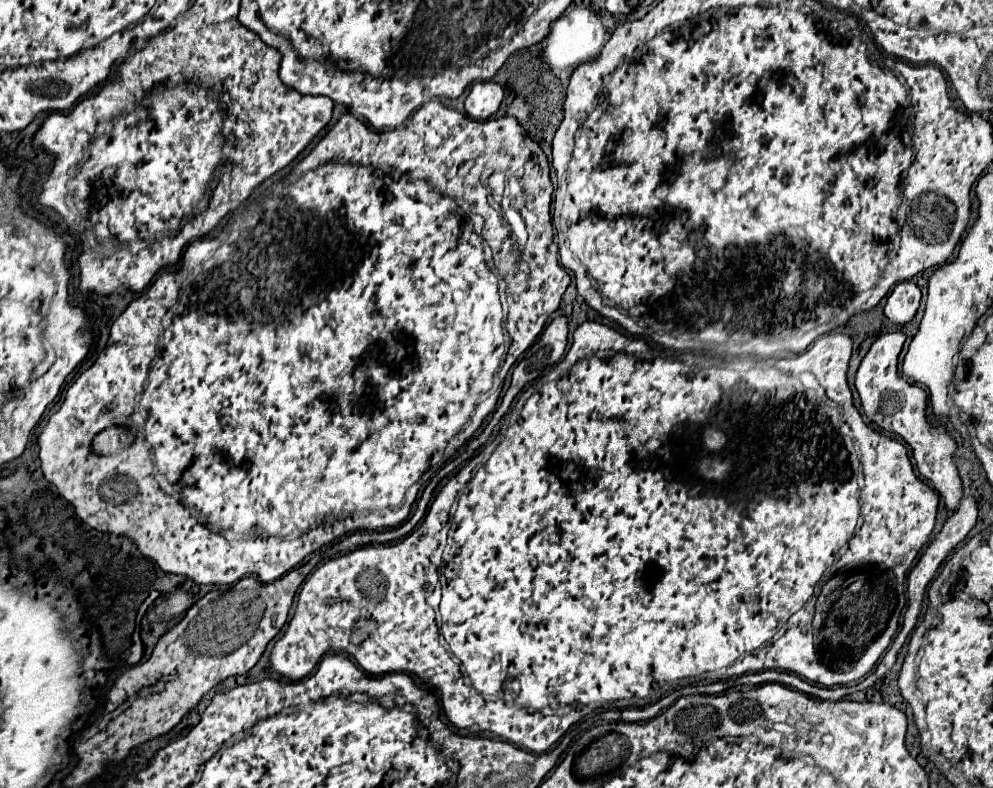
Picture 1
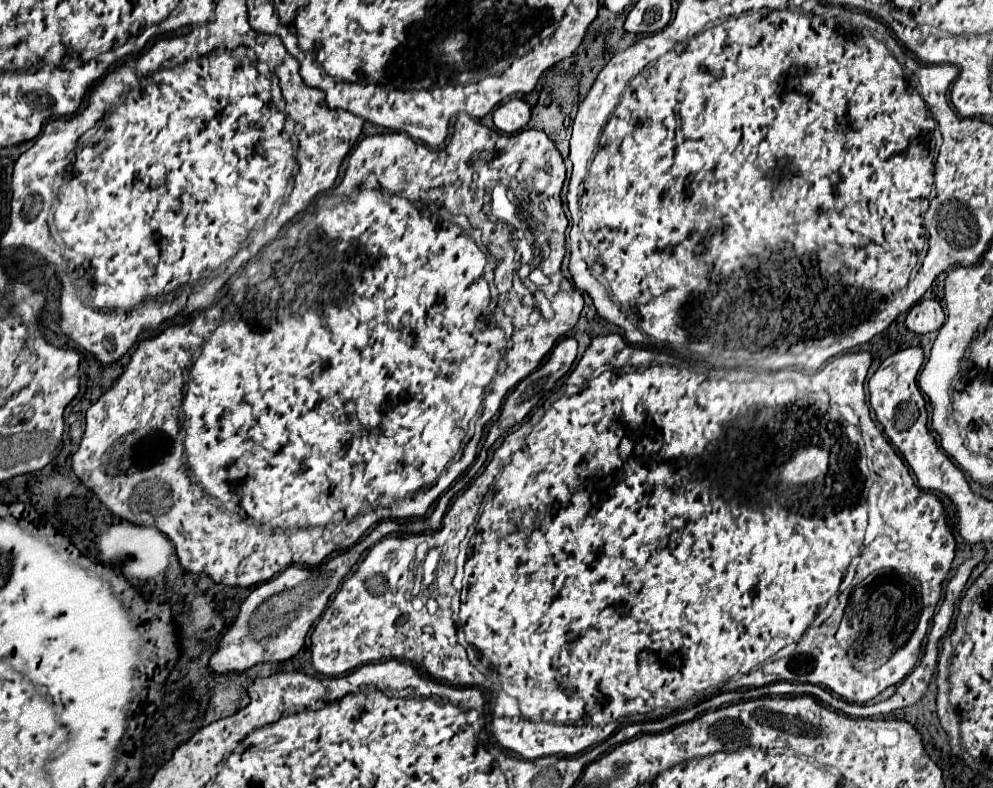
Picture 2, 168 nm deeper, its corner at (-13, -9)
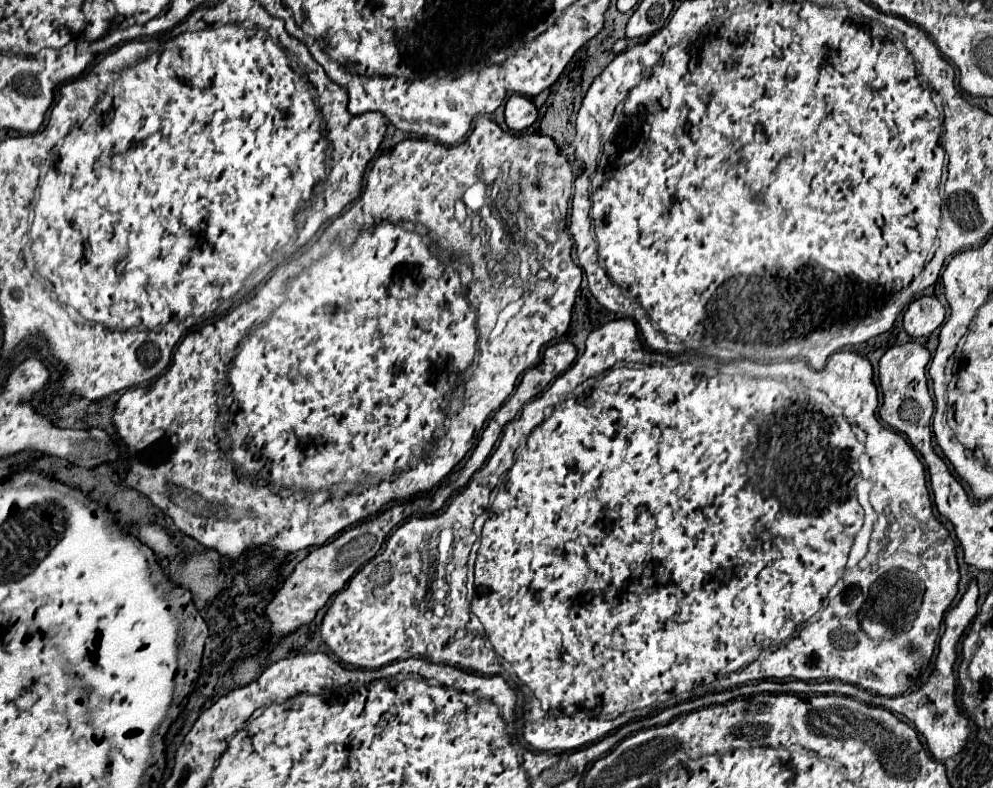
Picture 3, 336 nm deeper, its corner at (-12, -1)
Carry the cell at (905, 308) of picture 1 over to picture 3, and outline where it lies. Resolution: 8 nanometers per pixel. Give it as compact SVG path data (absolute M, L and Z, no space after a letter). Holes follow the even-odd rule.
M920 297L904 313L904 329L910 337L926 337L944 321L944 307L936 297Z

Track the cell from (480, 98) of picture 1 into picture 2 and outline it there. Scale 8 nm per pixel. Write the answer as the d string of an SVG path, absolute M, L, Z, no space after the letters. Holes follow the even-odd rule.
M509 99L495 107L493 111L493 123L503 133L515 133L527 125L531 117L531 109L521 99Z

